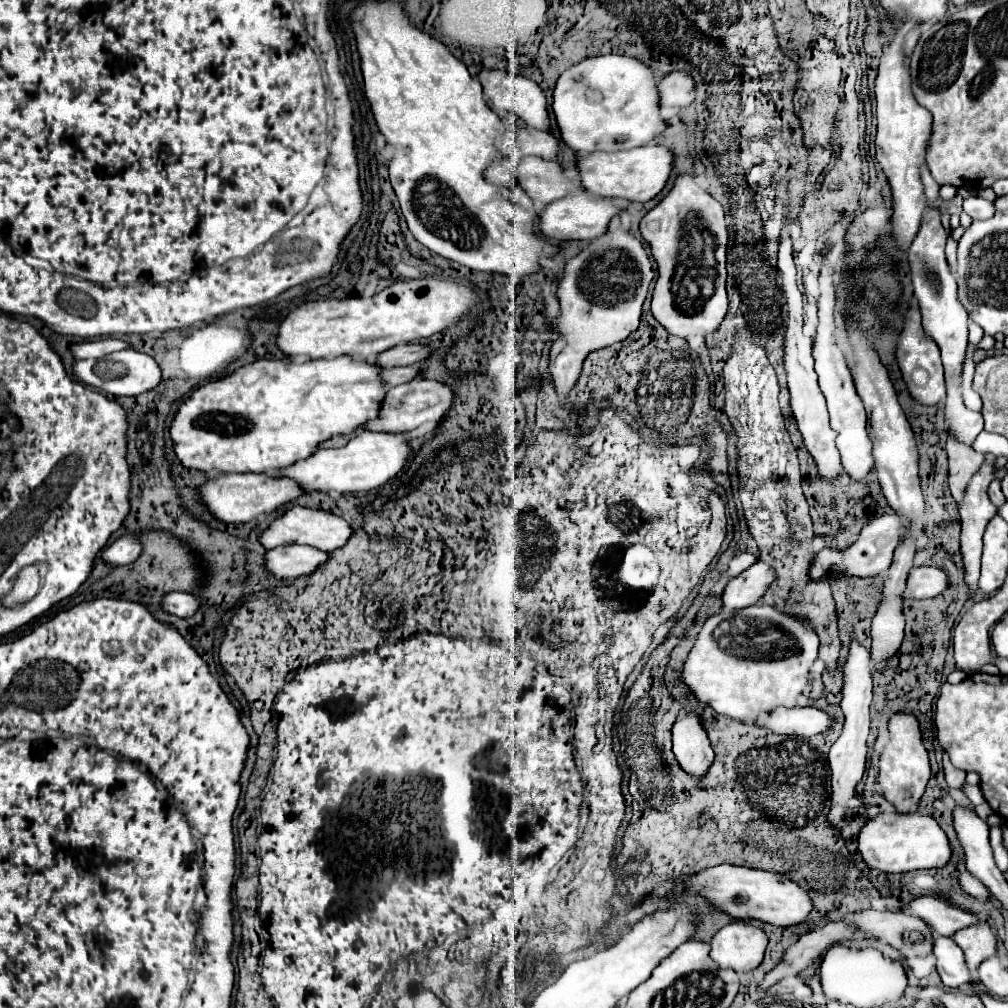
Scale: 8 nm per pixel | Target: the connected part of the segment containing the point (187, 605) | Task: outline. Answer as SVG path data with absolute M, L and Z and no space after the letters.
M168 592L162 596L162 602L160 602L166 614L174 614L180 618L192 616L198 610L198 604L200 604L198 596L186 594L186 592Z

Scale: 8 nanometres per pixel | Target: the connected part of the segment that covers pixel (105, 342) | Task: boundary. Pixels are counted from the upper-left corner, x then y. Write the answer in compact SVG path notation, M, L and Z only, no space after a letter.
M102 338L102 340L88 340L88 342L74 342L70 344L70 352L74 358L100 358L116 350L124 350L126 342L116 338Z

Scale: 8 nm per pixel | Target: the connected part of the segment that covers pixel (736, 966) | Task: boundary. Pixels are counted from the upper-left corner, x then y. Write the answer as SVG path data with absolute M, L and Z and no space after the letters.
M732 922L718 930L712 940L710 940L710 958L720 966L720 968L732 968L734 972L750 972L756 966L760 966L764 950L768 944L768 936L760 926L754 926L750 922Z

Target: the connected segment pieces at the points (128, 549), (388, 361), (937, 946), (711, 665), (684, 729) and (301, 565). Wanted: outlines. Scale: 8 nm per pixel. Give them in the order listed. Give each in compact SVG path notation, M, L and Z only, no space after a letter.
M124 534L120 536L112 546L104 548L102 560L110 566L126 566L134 562L142 552L142 546L136 538L136 534Z
M400 344L400 346L394 346L390 350L384 350L380 352L376 358L374 358L374 364L378 364L380 368L392 368L392 366L410 366L410 364L416 364L424 358L430 356L430 348L428 346L422 346L422 344Z
M936 936L934 938L934 956L938 958L938 972L948 988L960 988L962 984L972 982L972 976L964 964L964 954L952 938Z
M748 606L742 610L722 610L710 616L702 630L698 632L696 644L688 652L682 666L680 680L686 684L694 696L712 706L718 714L730 716L740 722L754 722L756 716L776 708L776 706L796 706L798 696L808 684L806 674L818 654L818 636L806 620L794 620L782 612L774 612L770 606Z
M682 712L672 728L674 756L692 778L702 778L714 762L714 750L696 714Z
M282 546L282 548L274 548L274 550L266 552L264 568L270 576L274 576L278 580L286 580L286 578L310 574L326 560L328 560L328 554L318 552L316 548Z

